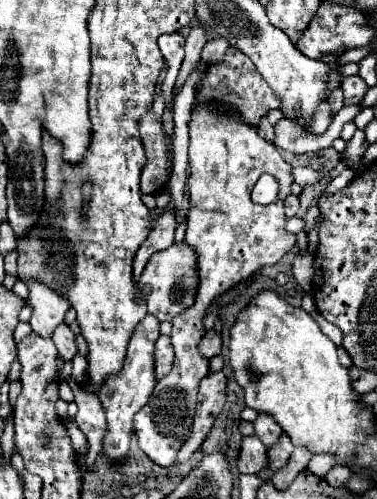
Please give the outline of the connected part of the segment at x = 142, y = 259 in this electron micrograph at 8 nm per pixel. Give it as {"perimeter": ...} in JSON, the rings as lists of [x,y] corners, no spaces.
{"perimeter":[[[165,209],[165,213],[161,213],[161,215],[155,219],[153,231],[149,233],[147,241],[139,247],[139,251],[137,251],[137,255],[135,255],[135,261],[133,261],[135,281],[139,279],[139,275],[141,275],[143,267],[147,265],[147,261],[149,261],[151,255],[153,255],[155,251],[167,249],[167,247],[173,243],[175,227],[177,227],[177,213],[175,213],[175,209]]]}

